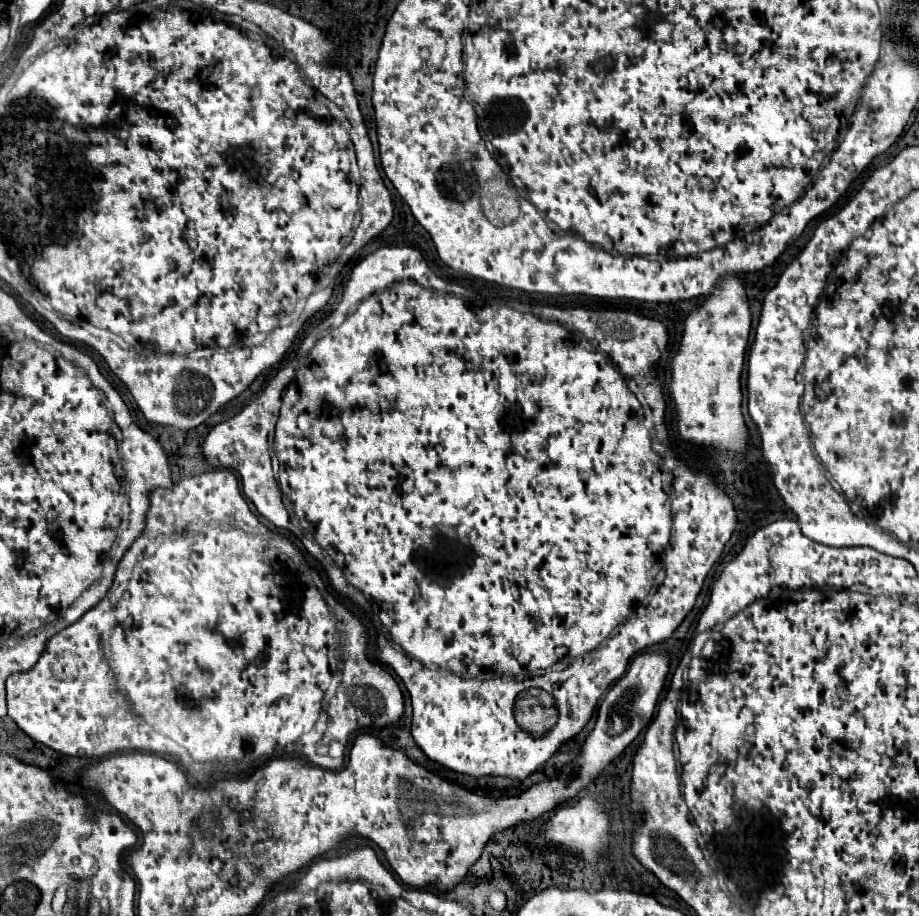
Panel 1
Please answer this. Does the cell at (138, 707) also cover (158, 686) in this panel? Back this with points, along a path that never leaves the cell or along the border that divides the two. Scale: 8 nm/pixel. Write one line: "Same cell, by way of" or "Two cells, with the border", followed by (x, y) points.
Same cell, by way of (139, 697)

